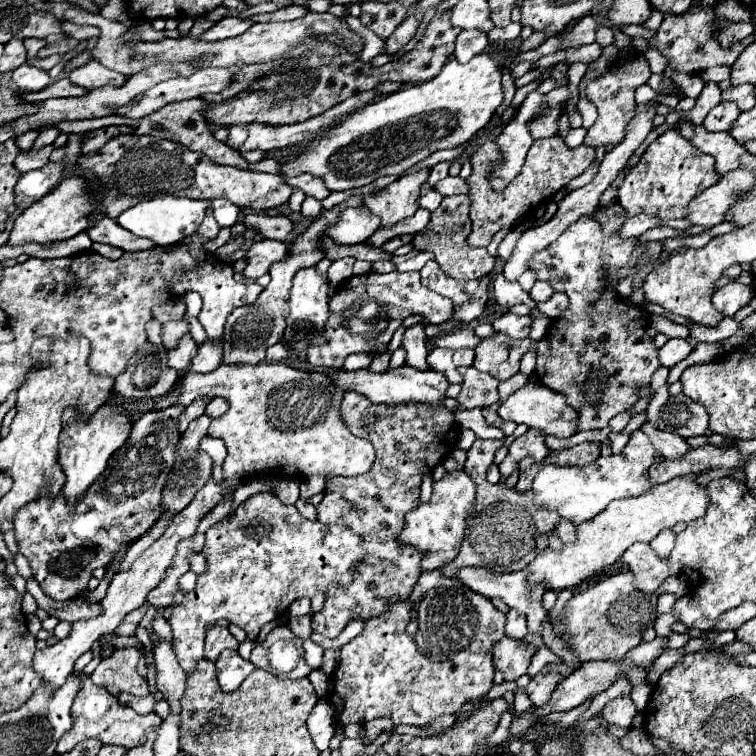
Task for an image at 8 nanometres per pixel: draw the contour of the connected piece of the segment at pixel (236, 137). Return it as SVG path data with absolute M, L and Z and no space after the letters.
M228 126L230 130L230 146L240 148L240 144L246 140L246 126Z

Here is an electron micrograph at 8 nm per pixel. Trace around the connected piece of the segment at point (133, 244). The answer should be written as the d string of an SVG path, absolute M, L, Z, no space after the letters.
M104 216L98 220L98 224L94 228L86 230L92 242L104 242L110 246L118 246L126 252L138 252L138 250L150 250L150 248L158 248L156 242L148 242L148 238L140 238L134 236L132 232L120 228L112 218Z

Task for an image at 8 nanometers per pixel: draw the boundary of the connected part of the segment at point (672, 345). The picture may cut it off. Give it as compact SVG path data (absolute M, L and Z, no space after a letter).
M672 338L668 340L660 350L658 350L658 358L660 358L660 364L662 366L668 366L672 368L674 364L678 364L680 360L684 360L688 354L692 352L690 344L682 338Z

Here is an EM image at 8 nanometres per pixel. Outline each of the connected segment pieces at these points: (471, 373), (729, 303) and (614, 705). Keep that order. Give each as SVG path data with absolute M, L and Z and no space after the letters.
M462 367L460 373L463 376L462 390L456 396L458 410L470 410L470 408L484 408L498 400L498 380L490 374L478 372L476 368Z
M730 282L730 284L718 288L712 294L712 302L726 316L734 316L740 308L748 306L752 296L754 296L754 292L752 292L750 286L744 286L744 284L738 284L738 282Z
M630 696L616 698L616 700L612 700L612 702L608 702L608 704L604 706L602 716L604 716L612 726L630 728L632 718L636 716L636 706L634 706L634 702L632 702Z

